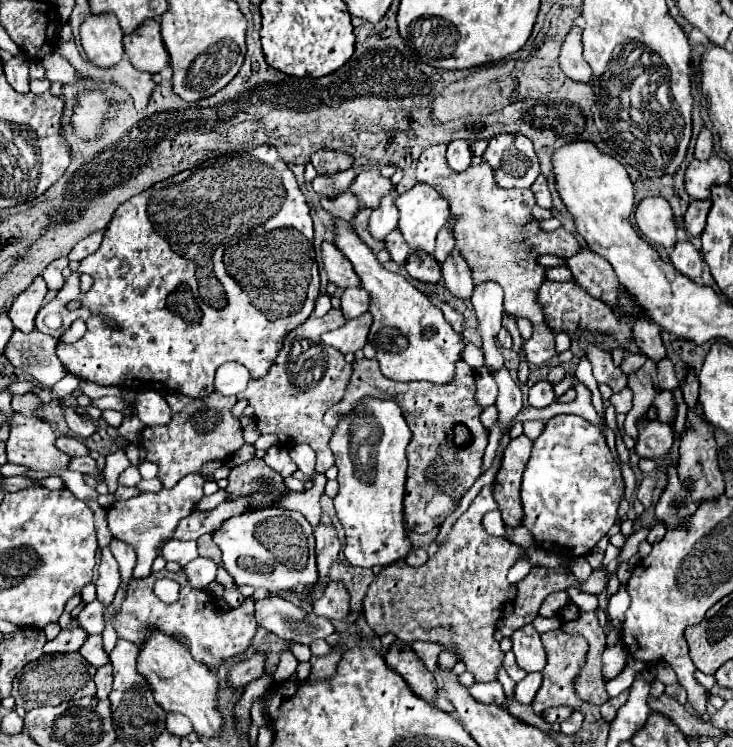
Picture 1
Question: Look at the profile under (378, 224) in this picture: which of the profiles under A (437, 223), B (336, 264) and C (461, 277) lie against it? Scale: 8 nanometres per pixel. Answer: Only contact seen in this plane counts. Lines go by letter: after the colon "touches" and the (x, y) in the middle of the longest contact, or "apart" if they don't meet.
A: touches (397, 210)
B: apart
C: apart

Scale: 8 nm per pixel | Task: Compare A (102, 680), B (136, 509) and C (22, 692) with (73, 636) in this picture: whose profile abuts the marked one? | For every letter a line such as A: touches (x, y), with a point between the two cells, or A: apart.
A: apart
B: apart
C: touches (61, 652)

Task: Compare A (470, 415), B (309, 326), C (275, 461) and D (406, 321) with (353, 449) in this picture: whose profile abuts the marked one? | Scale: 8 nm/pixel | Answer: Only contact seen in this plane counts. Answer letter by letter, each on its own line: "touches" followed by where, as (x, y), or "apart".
A: touches (406, 448)
B: touches (330, 448)
C: apart
D: apart

